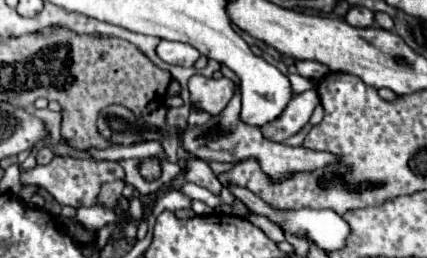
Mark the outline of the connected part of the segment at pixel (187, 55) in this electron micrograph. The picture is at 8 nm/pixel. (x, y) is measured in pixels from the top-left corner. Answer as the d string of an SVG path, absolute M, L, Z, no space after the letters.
M160 41L156 47L156 55L170 65L180 65L180 67L192 67L198 59L198 51L192 49L192 45L176 43L176 41Z

